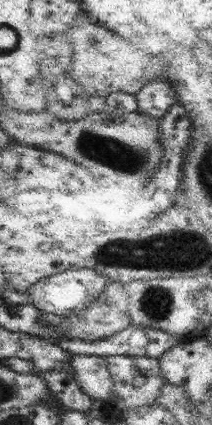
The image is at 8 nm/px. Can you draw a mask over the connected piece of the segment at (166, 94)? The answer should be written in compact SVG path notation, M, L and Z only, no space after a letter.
M156 79L145 84L136 94L138 112L145 117L153 118L157 121L171 111L171 107L178 102L177 94L170 88L169 81L166 79Z

